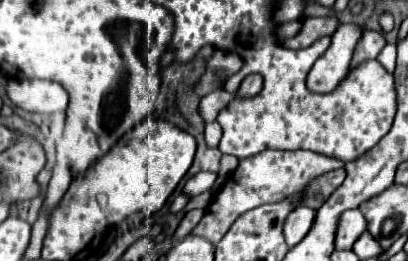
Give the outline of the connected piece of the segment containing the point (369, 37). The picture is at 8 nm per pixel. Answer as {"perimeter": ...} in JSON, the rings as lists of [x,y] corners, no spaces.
{"perimeter":[[[362,29],[362,37],[358,39],[356,47],[354,47],[354,55],[352,55],[352,63],[350,63],[350,71],[354,67],[358,67],[360,63],[368,61],[368,59],[376,59],[380,49],[386,45],[384,37],[376,31],[370,31],[370,29]]]}

